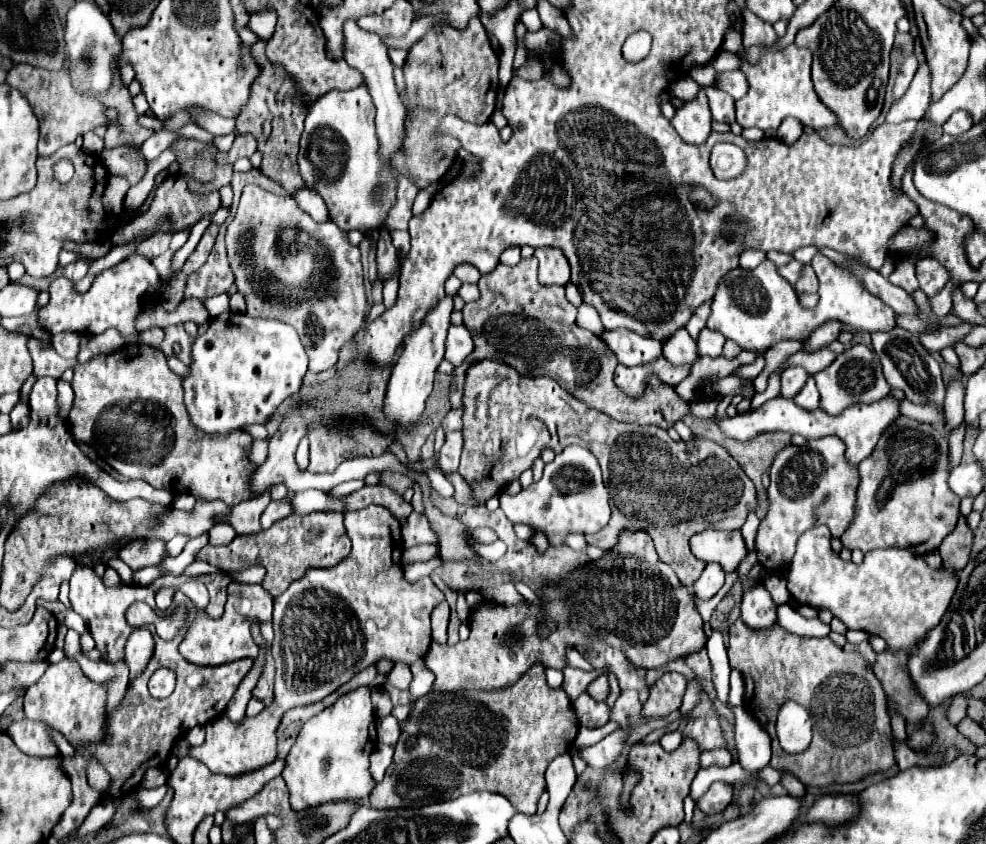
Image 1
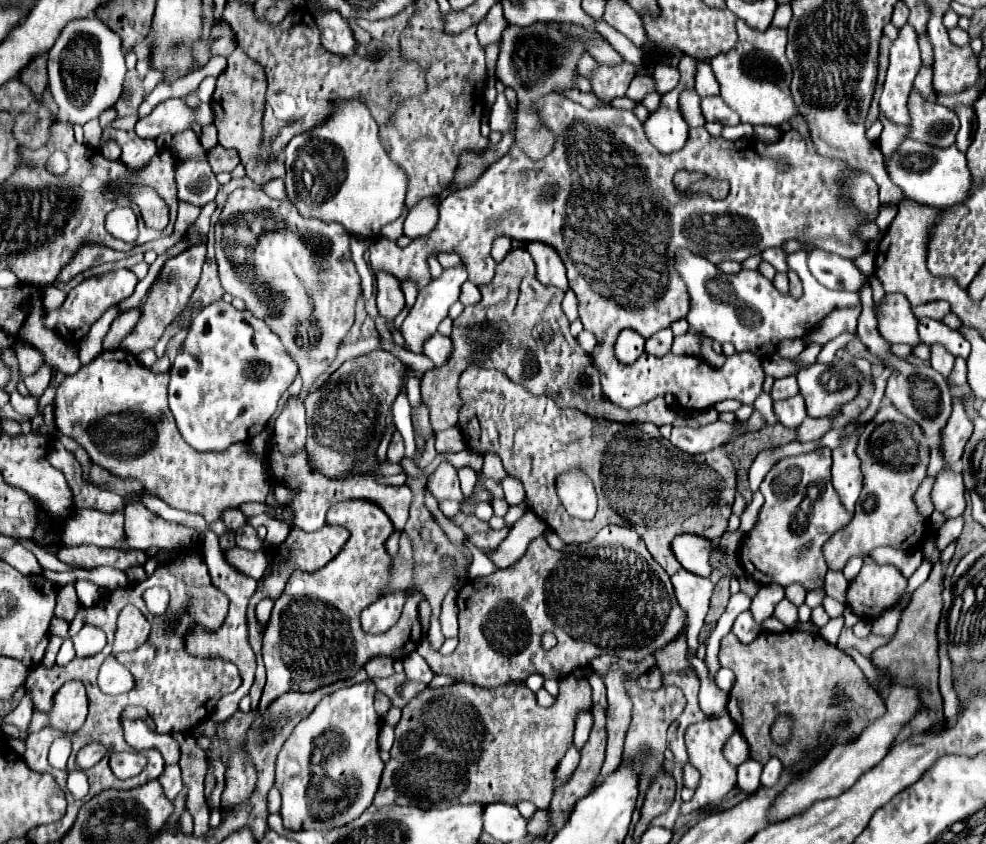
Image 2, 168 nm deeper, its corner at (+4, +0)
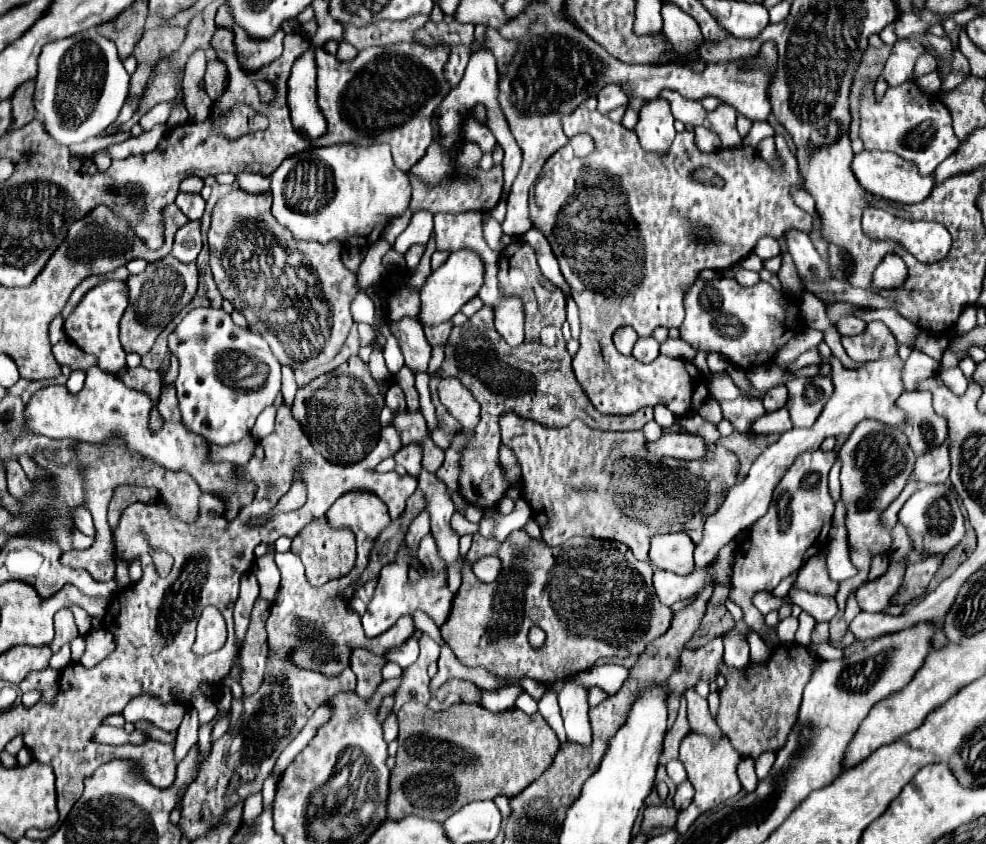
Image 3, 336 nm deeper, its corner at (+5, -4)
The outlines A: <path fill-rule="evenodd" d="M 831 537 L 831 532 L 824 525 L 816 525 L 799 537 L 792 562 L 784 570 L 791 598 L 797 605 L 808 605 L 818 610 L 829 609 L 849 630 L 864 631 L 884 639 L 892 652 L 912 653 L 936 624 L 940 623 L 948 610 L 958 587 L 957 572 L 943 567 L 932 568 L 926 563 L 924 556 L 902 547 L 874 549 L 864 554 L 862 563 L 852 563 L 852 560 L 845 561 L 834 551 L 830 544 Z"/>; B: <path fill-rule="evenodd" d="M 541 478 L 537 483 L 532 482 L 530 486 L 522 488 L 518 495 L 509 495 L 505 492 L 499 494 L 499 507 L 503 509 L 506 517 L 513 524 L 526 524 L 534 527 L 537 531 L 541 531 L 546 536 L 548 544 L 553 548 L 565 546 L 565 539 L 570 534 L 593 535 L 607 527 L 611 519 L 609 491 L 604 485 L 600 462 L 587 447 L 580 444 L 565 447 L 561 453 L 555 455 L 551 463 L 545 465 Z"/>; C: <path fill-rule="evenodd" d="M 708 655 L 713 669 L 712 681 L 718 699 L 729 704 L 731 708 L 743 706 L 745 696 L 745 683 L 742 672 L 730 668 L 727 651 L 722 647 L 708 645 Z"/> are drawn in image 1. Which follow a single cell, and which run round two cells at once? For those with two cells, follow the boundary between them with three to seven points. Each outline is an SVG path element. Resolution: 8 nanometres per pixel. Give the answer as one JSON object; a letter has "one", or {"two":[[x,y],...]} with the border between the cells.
{"A":"one","B":"one","C":{"two":[[733,669],[728,678],[727,703]]}}

